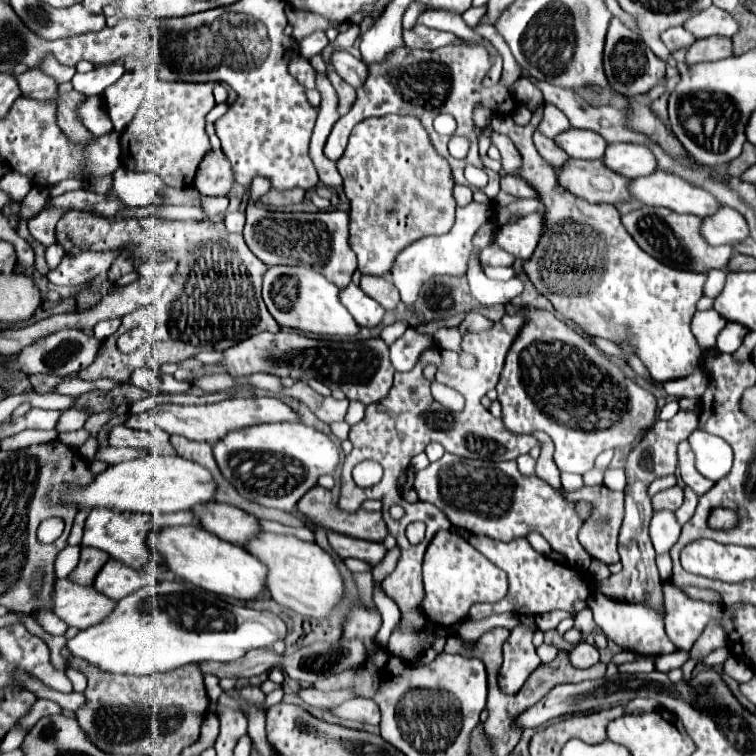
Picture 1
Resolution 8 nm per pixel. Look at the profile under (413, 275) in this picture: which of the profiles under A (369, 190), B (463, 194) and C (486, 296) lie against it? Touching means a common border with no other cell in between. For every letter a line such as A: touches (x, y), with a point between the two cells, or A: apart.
A: touches (421, 239)
B: touches (465, 205)
C: touches (468, 267)

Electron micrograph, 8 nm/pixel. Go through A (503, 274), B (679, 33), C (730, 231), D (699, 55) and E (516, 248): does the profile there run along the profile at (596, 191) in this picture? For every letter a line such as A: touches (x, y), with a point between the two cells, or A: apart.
A: apart
B: apart
C: apart
D: apart
E: apart

